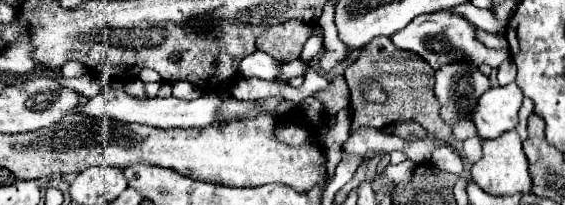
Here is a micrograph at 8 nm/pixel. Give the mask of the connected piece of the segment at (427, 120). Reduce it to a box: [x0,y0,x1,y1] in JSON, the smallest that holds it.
[344,37,452,141]

